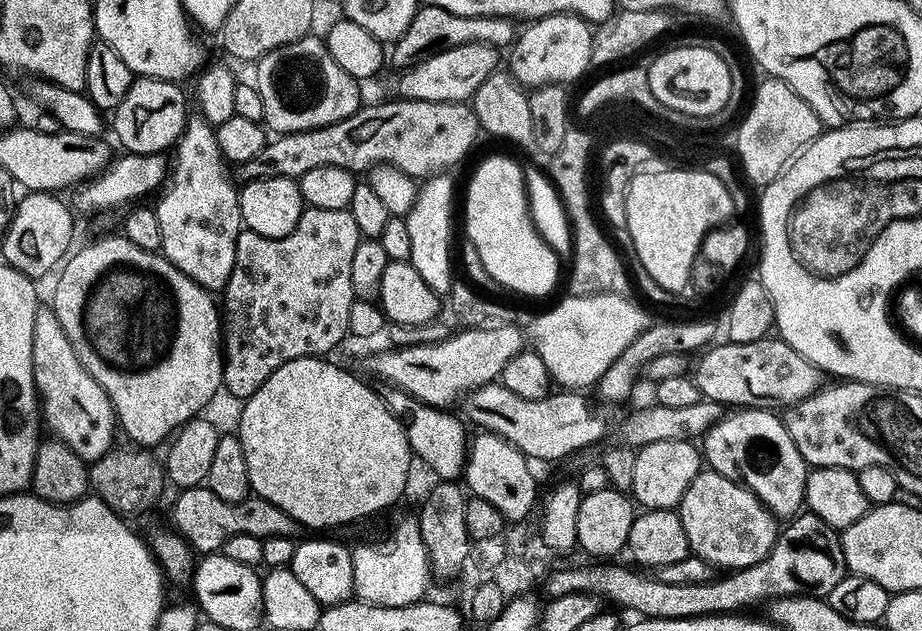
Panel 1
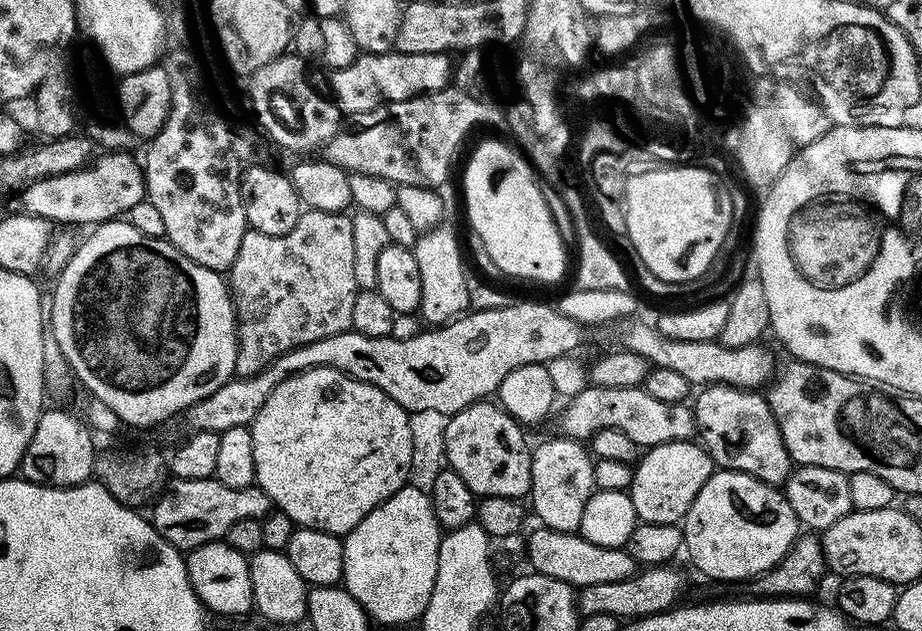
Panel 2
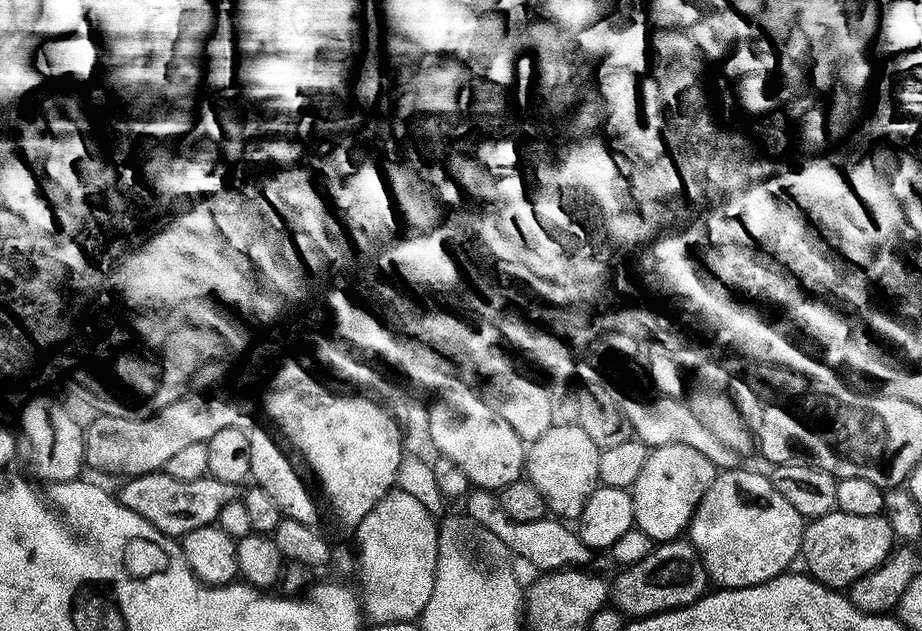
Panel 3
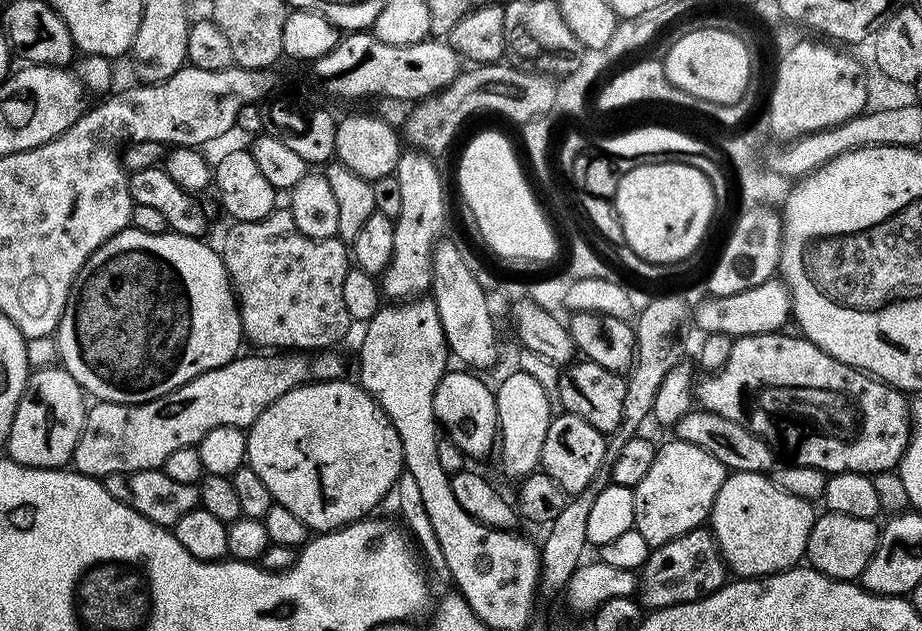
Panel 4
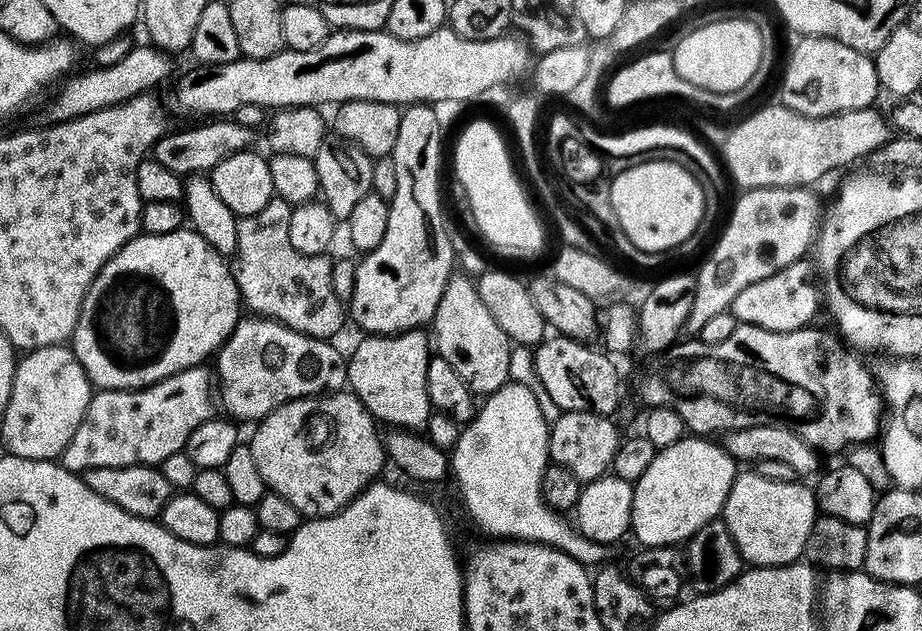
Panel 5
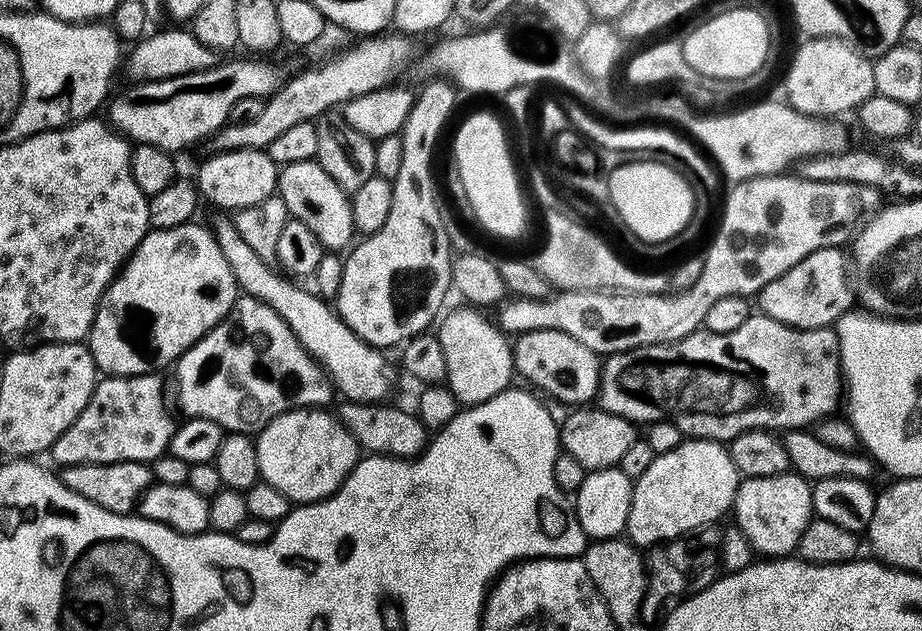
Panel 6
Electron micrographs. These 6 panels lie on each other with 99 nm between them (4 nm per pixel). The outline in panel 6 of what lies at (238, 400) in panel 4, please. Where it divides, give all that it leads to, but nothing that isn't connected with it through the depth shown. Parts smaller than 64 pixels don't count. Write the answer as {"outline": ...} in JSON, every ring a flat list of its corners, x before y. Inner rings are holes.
{"outline":[[147,372,141,376,104,376,92,391,86,410,74,418,62,438,54,442,50,457,69,468,75,464,113,464,138,462,148,464,168,452,177,421,168,413,164,401,163,375]]}

